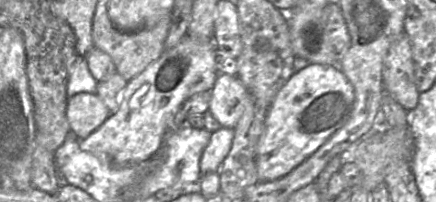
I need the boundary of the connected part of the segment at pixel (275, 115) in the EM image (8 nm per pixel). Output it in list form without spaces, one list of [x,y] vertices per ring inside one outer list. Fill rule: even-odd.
[[[310,64],[294,73],[277,93],[265,118],[256,153],[259,182],[284,177],[316,152],[345,125],[354,101],[353,86],[338,66]]]

